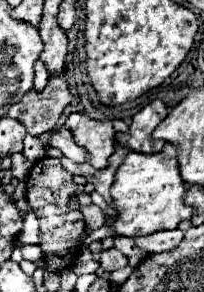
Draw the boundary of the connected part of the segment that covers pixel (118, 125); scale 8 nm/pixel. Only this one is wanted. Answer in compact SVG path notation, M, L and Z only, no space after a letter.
M83 112L69 114L65 126L71 128L77 146L87 150L87 162L99 170L109 166L109 156L115 152L115 134L127 132L123 120L99 122Z

